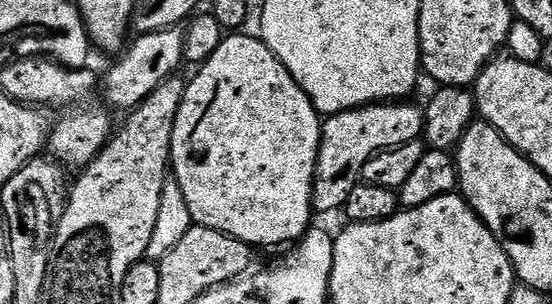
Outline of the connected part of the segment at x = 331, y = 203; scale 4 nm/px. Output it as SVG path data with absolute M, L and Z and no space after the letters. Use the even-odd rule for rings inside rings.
M413 101L371 103L338 115L328 116L321 124L321 144L317 154L317 172L313 175L314 212L344 208L351 189L362 182L363 165L380 151L390 151L418 142L425 129L425 112Z

